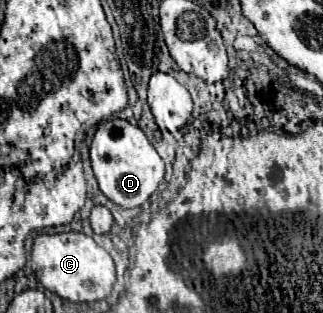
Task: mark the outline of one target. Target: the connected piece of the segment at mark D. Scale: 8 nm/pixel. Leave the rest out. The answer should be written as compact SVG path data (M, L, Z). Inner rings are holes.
M110 119L98 125L98 131L90 145L92 171L98 179L100 191L116 205L132 209L148 201L164 179L164 161L148 141L144 131L130 125L126 119Z

